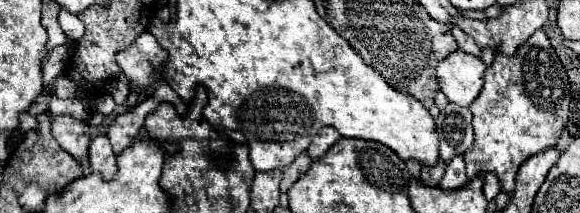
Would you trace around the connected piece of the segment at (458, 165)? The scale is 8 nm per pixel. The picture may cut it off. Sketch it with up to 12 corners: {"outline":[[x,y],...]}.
{"outline":[[458,155],[446,165],[442,189],[458,189],[466,181],[464,159]]}

